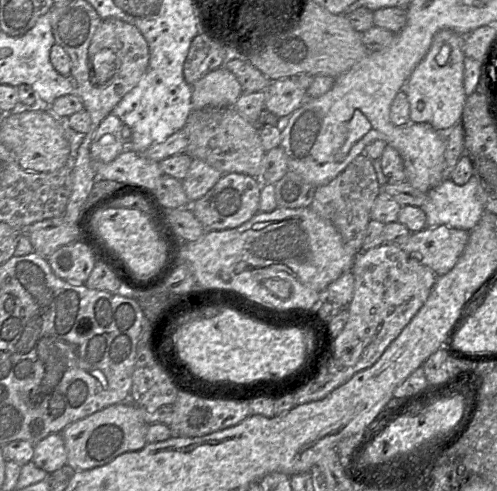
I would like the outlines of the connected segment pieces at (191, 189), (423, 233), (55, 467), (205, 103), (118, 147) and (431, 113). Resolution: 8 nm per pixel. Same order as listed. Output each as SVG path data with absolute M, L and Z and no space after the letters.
M192 158L187 175L182 180L183 189L190 204L204 196L222 175L220 171L205 161Z
M440 225L411 233L408 240L400 246L410 257L433 270L436 276L448 273L457 263L469 239L469 231Z
M50 434L36 443L32 462L48 474L52 474L67 465L67 450L62 434Z
M224 67L210 71L192 86L193 109L205 107L233 107L242 94L235 75Z
M112 113L102 120L90 144L90 155L93 161L112 162L126 149L121 136L123 125L120 118Z
M449 29L434 35L428 52L413 69L403 88L409 101L410 122L428 123L441 133L460 122L467 97L463 85L463 37Z

